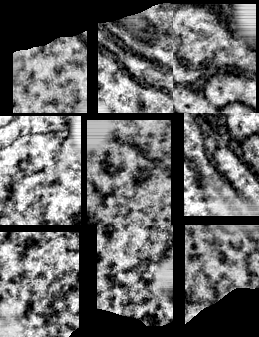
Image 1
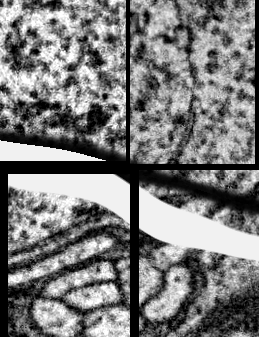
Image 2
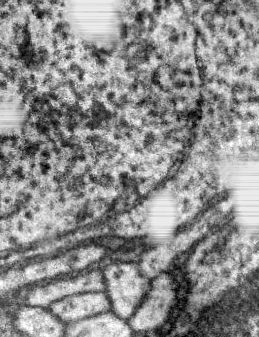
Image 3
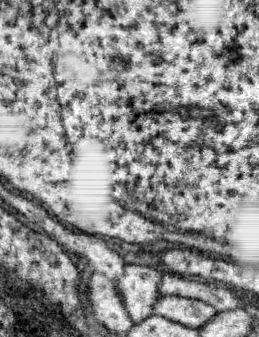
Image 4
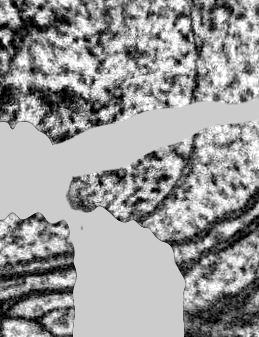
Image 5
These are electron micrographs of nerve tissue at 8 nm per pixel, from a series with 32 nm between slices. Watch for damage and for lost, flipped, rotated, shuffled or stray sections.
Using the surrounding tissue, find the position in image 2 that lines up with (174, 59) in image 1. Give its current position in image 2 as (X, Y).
(236, 221)

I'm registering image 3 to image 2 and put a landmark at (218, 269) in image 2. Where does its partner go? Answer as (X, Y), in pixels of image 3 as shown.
(208, 277)

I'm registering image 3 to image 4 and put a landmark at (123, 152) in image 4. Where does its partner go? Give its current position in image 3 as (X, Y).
(135, 153)

